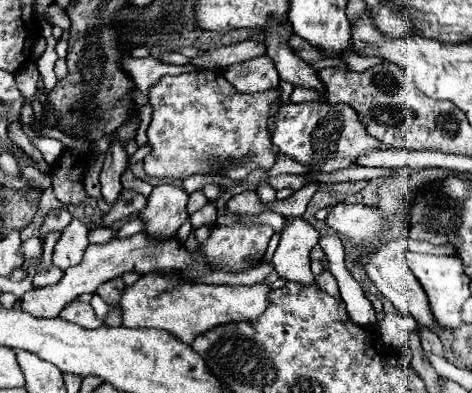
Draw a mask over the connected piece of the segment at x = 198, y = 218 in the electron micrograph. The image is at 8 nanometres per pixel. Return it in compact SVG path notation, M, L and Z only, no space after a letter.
M211 203L205 204L202 209L190 215L191 225L193 229L198 229L205 224L214 224L217 217L217 209Z

